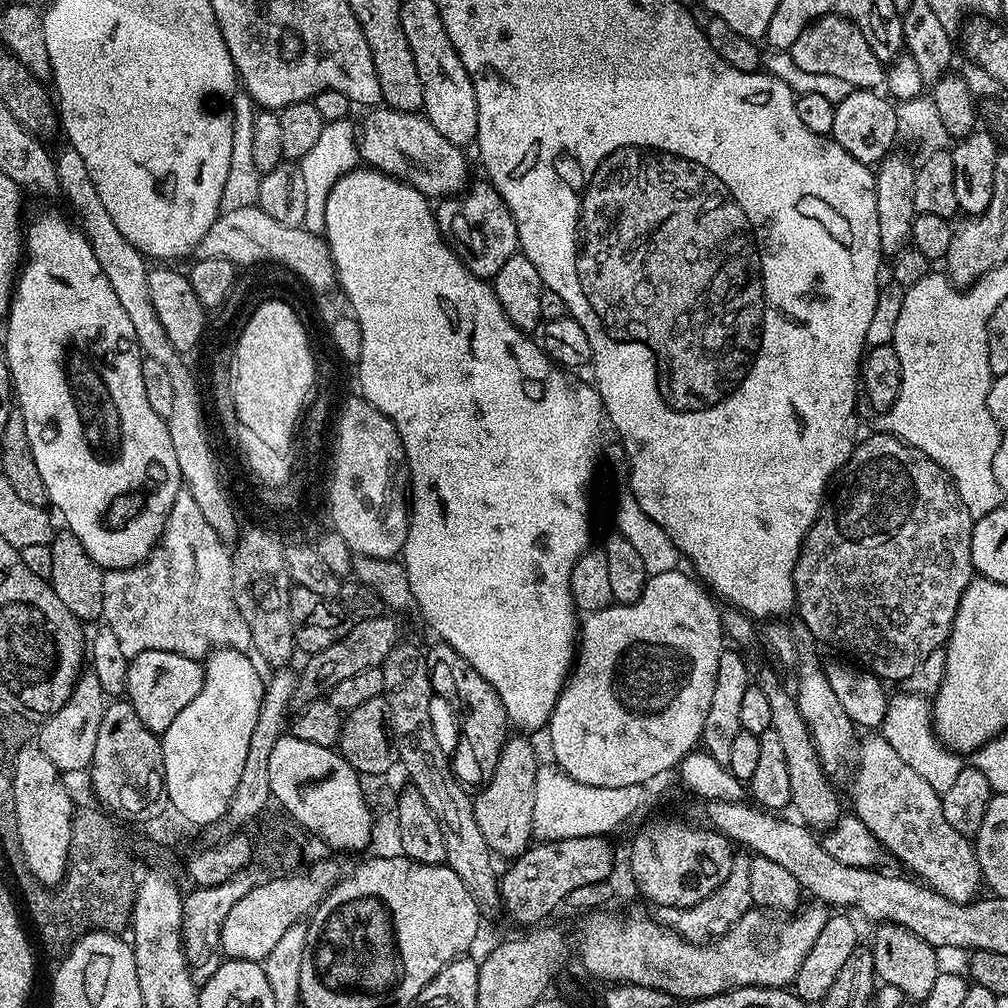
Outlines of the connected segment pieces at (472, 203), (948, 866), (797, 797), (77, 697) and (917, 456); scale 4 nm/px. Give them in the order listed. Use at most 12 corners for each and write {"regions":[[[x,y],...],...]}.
{"regions":[[[491,182],[435,205],[466,270],[491,281],[517,255],[516,223]],[[868,734],[851,811],[913,877],[956,904],[982,881],[941,793]],[[764,668],[791,807],[813,830],[833,828],[840,796],[825,774],[795,695]],[[81,671],[66,706],[38,728],[61,774],[91,769],[106,707]],[[871,434],[794,566],[799,623],[881,681],[945,647],[974,517]]]}

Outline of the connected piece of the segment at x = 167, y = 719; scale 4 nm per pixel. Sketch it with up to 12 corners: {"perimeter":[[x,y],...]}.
{"perimeter":[[146,650],[128,662],[126,698],[162,734],[198,698],[204,666]]}

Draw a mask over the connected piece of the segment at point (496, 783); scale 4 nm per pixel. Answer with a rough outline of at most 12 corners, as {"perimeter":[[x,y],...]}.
{"perimeter":[[505,740],[475,793],[478,830],[497,857],[533,843],[536,752]]}

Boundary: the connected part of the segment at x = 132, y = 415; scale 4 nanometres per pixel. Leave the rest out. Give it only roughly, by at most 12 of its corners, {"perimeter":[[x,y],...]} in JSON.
{"perimeter":[[26,224],[2,354],[51,507],[149,559],[182,481],[87,236]]}

